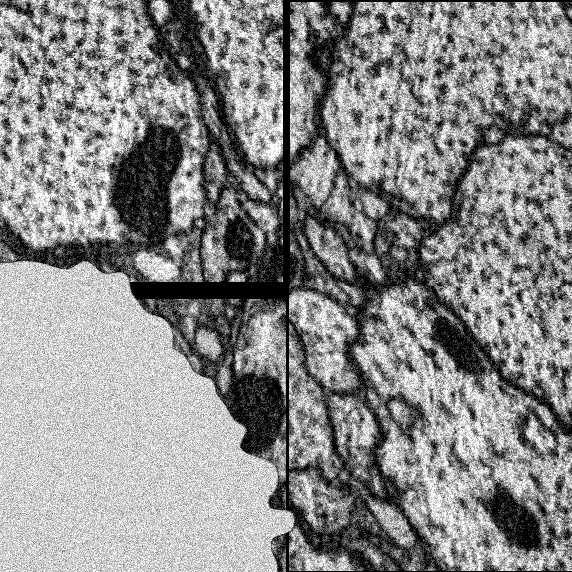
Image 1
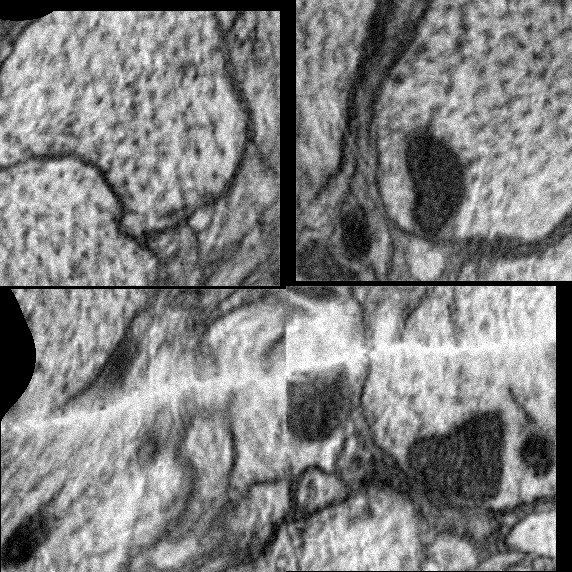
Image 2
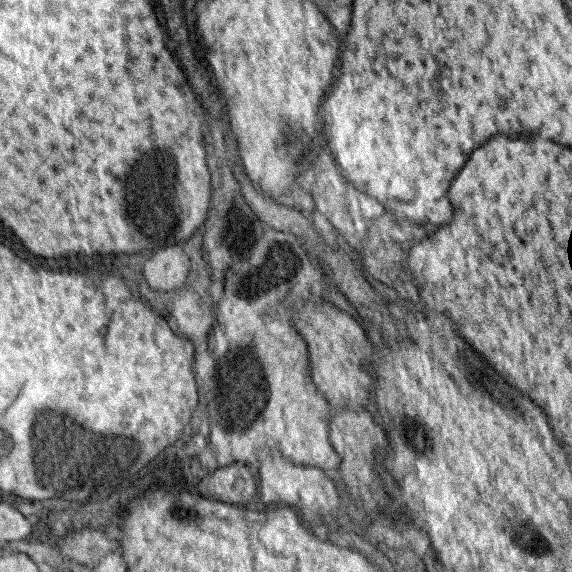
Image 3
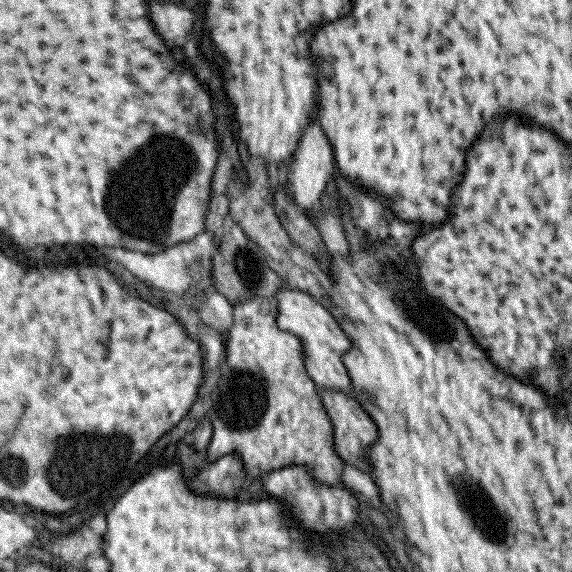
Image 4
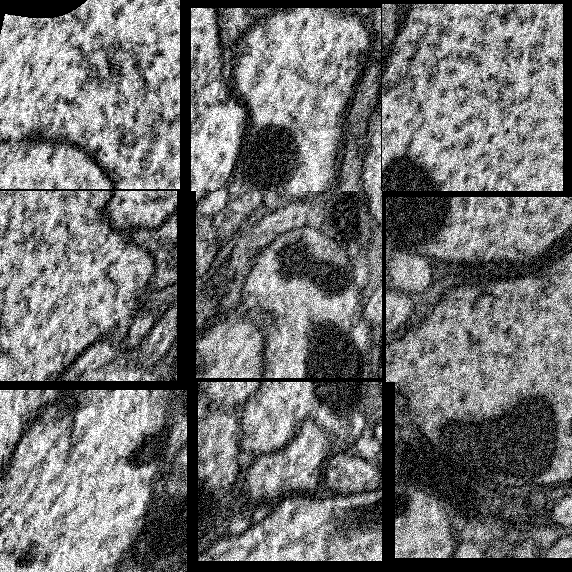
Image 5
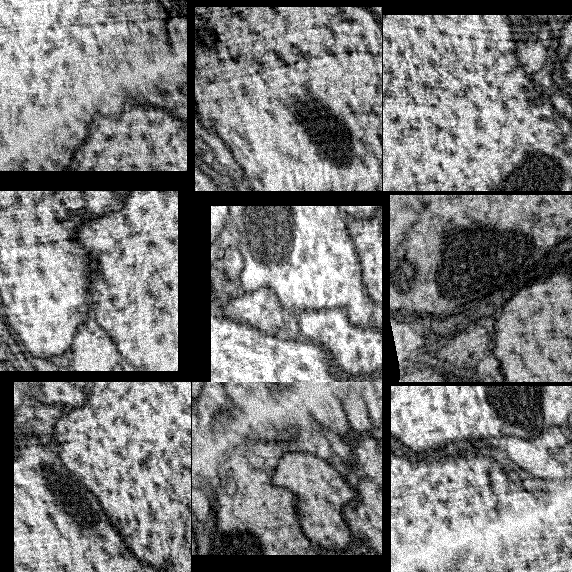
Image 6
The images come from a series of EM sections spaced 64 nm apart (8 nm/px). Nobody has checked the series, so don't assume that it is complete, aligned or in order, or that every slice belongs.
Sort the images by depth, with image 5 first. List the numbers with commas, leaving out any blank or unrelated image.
5, 3, 2, 1, 6, 4

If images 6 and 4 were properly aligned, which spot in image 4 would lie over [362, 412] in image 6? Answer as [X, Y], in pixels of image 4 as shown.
[341, 243]

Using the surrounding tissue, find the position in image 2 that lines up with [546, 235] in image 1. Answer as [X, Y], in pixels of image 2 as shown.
[34, 244]

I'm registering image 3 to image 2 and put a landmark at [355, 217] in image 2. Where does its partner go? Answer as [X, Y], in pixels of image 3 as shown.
[239, 220]

